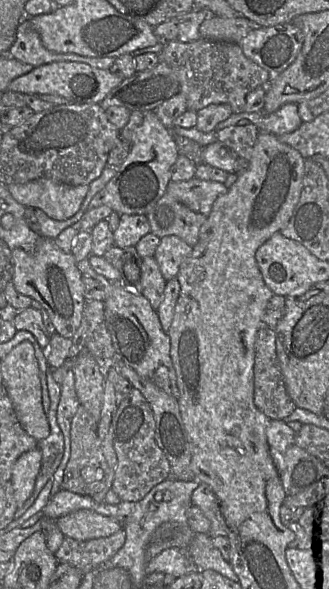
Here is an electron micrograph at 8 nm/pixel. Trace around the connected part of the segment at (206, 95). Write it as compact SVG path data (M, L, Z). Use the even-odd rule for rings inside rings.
M206 39L163 42L159 62L169 65L177 75L187 110L199 111L210 104L228 104L233 113L244 112L246 95L258 87L267 86L270 81L268 71L247 58L237 43Z

